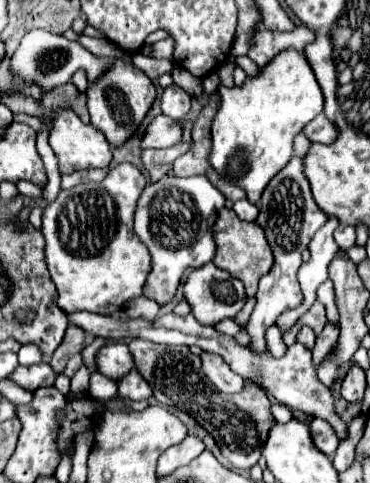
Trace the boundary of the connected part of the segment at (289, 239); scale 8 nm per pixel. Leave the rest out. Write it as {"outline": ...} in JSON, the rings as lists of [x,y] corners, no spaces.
{"outline":[[[293,157],[291,163],[279,171],[279,175],[269,181],[263,197],[261,197],[261,213],[257,217],[257,223],[263,227],[265,237],[271,245],[275,263],[267,275],[261,277],[259,281],[259,291],[257,291],[257,303],[251,313],[251,319],[245,327],[245,331],[251,335],[249,347],[257,353],[267,351],[267,341],[265,341],[265,331],[267,327],[277,323],[279,313],[285,313],[287,309],[295,309],[299,301],[303,301],[303,293],[299,293],[299,283],[297,283],[297,269],[301,265],[301,253],[307,249],[311,237],[317,233],[317,229],[327,221],[327,215],[317,207],[313,201],[311,189],[307,179],[303,177],[303,161],[299,157]]]}

